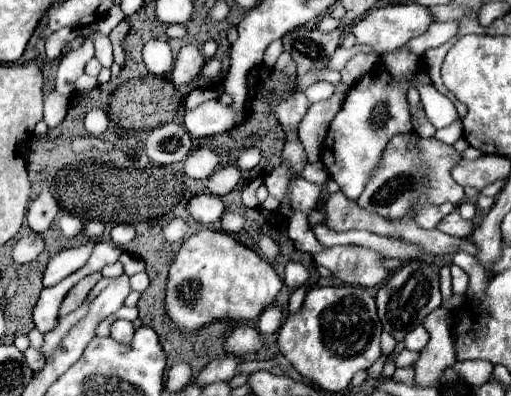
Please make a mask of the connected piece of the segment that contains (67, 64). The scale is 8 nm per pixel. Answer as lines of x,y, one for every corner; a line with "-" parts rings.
86,38
79,50
69,50
60,60
55,88
63,96
71,96
75,92
75,82
84,73
85,64
89,58
94,57
94,44
90,38

